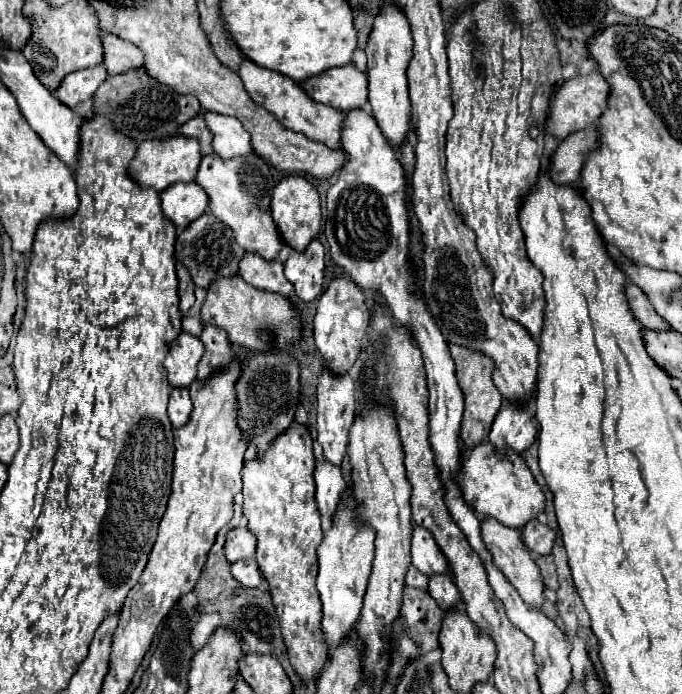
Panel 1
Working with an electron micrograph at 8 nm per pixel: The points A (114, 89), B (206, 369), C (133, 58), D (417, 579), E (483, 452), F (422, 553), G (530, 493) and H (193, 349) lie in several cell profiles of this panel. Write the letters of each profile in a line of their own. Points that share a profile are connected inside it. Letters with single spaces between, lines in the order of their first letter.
A
B
C
D
E G
F
H

